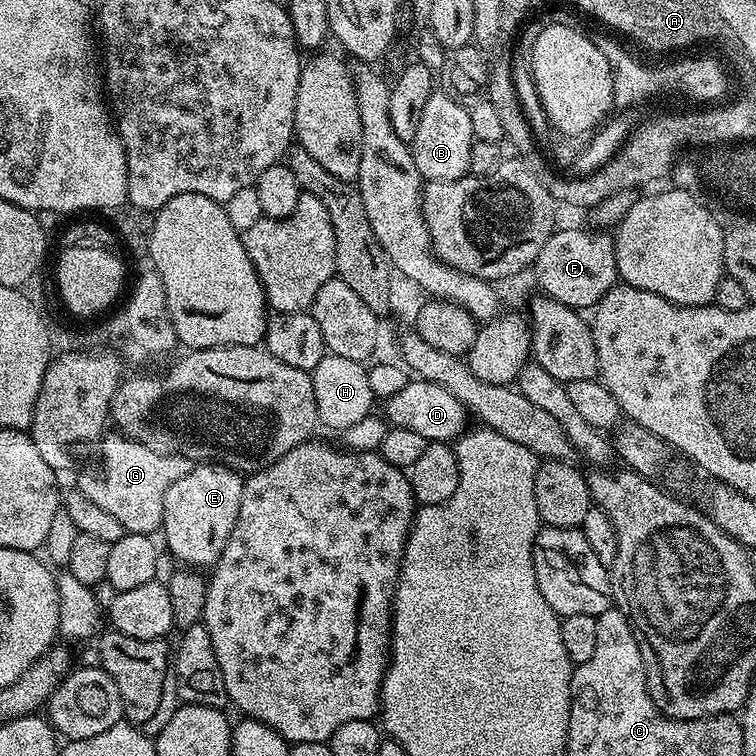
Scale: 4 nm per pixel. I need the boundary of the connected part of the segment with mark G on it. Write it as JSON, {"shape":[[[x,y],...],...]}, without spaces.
{"shape":[[[105,435],[98,449],[99,455],[104,455],[104,477],[82,481],[78,484],[79,491],[102,506],[102,510],[114,514],[114,518],[122,522],[125,532],[155,533],[155,528],[157,531],[164,522],[166,490],[188,472],[190,461],[174,452],[156,452],[129,436],[115,435]]]}

